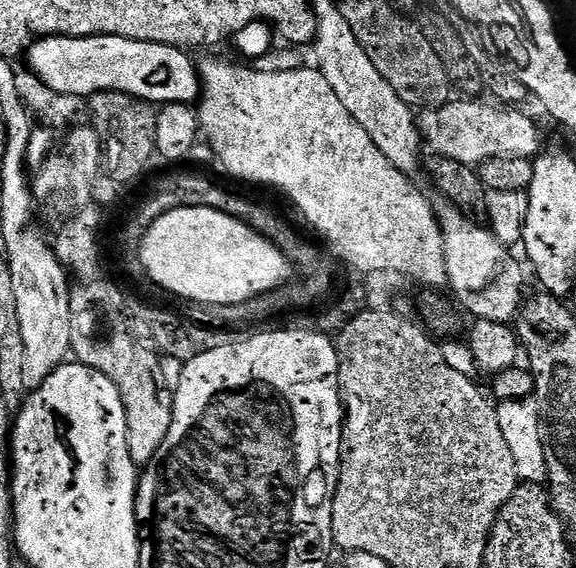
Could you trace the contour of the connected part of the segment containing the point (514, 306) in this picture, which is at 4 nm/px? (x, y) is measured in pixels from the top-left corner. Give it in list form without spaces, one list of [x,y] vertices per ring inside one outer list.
[[[446,202],[443,205],[436,211],[443,240],[444,268],[449,289],[457,298],[455,301],[475,319],[511,323],[524,302],[524,272],[519,262],[487,227],[480,227],[477,221],[464,215],[453,204]]]

